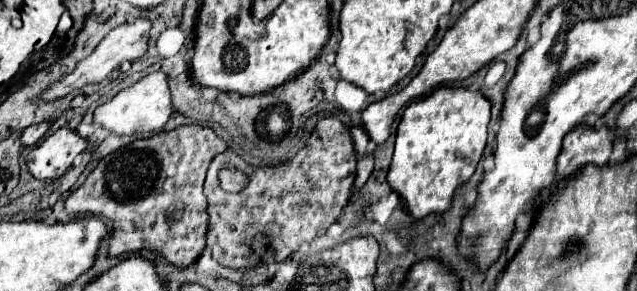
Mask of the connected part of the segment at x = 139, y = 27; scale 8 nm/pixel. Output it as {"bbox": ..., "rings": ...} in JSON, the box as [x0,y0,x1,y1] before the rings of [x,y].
{"bbox":[41,17,151,101],"rings":[[[141,17],[135,19],[133,23],[123,23],[123,25],[115,27],[115,29],[97,45],[97,49],[77,65],[75,73],[67,75],[67,77],[63,77],[63,81],[57,81],[55,85],[51,85],[51,89],[47,89],[47,91],[41,95],[41,99],[43,99],[43,101],[55,101],[55,97],[63,97],[63,95],[71,93],[73,89],[81,89],[81,87],[85,87],[85,85],[101,83],[101,81],[103,81],[113,69],[117,69],[123,61],[137,61],[137,59],[141,59],[141,57],[145,55],[145,51],[147,51],[149,31],[151,31],[151,21],[149,21],[149,19],[141,19]]]}

